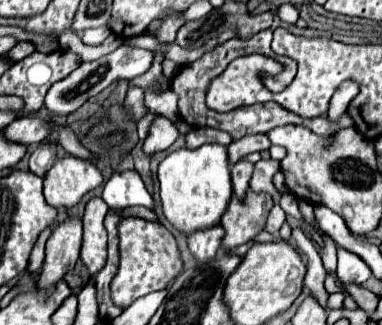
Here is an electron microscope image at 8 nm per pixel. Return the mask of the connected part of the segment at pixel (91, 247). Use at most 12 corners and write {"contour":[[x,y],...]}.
{"contour":[[92,198],[84,212],[80,260],[90,278],[106,264],[108,206]]}

